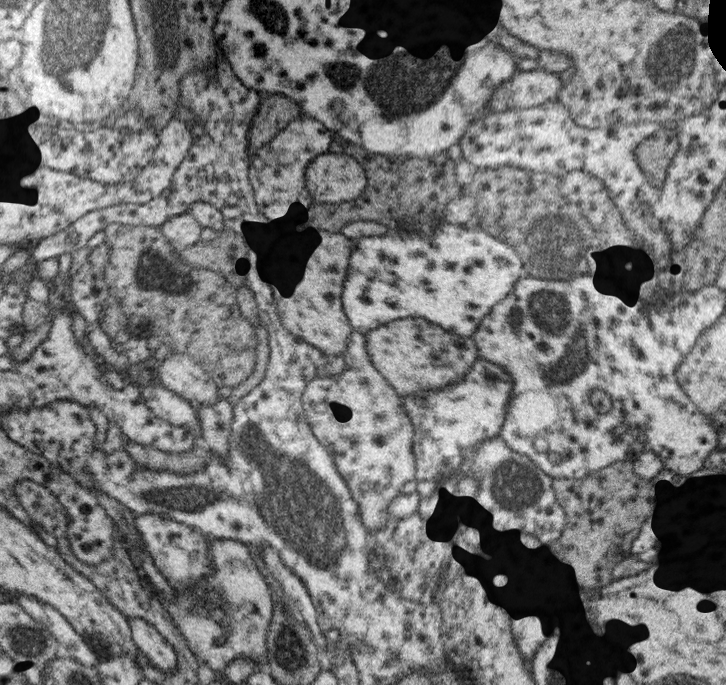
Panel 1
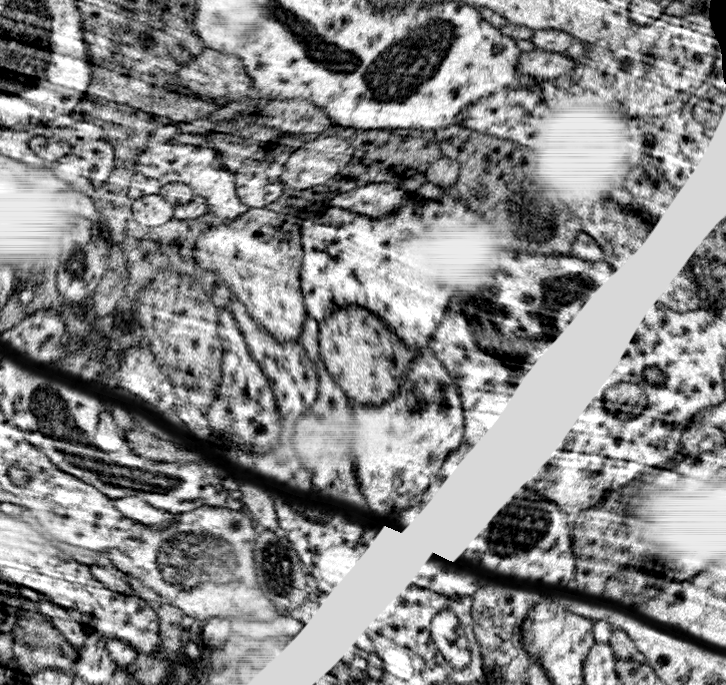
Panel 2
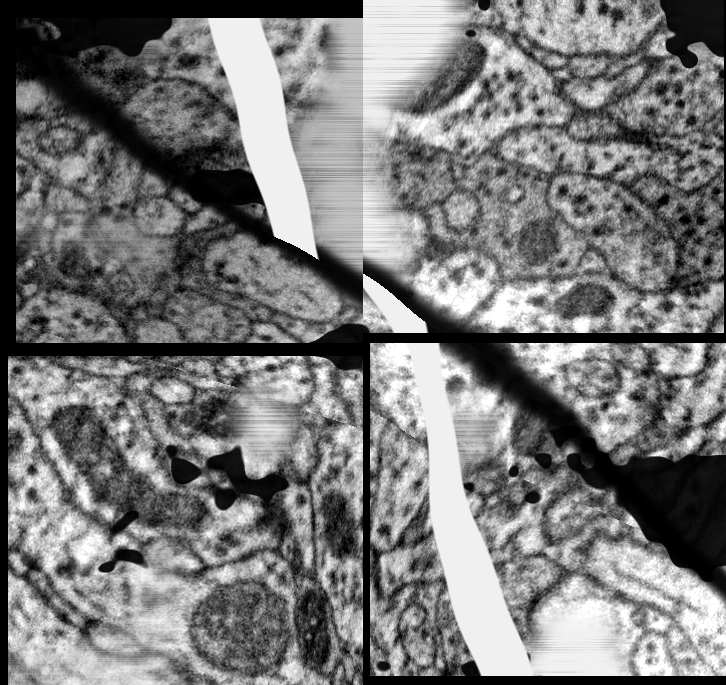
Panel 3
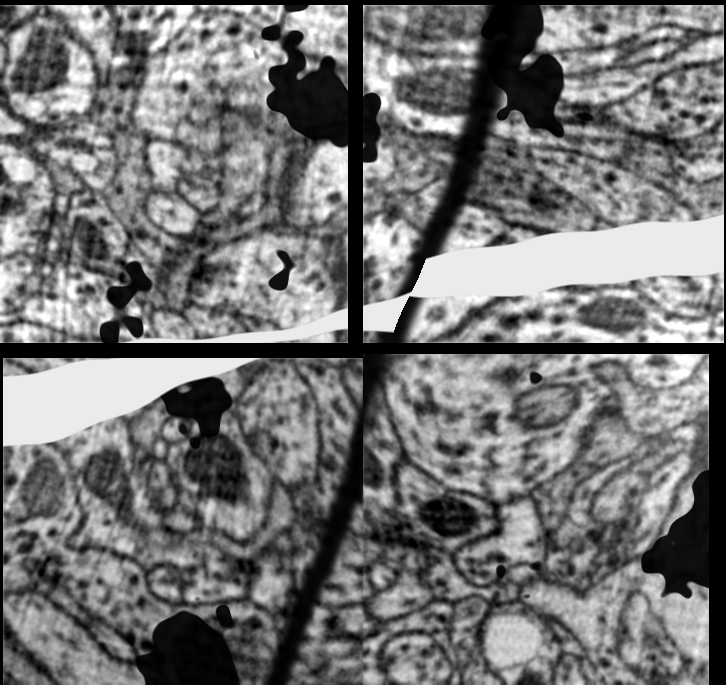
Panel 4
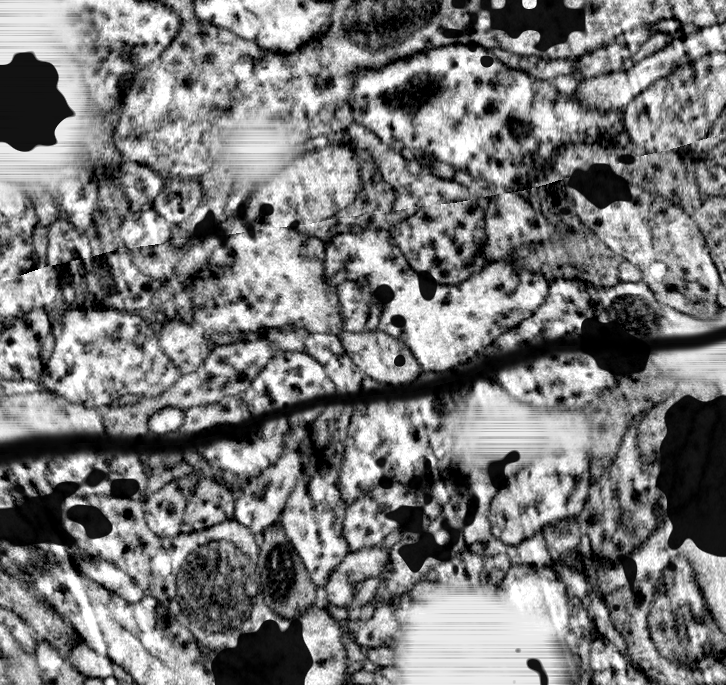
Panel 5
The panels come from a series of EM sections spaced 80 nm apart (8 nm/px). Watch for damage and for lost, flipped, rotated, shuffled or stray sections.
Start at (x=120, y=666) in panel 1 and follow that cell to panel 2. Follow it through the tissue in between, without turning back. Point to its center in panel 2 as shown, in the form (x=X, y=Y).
(x=95, y=666)

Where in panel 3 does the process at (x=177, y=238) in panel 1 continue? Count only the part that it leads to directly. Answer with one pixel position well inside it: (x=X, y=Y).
(x=159, y=218)

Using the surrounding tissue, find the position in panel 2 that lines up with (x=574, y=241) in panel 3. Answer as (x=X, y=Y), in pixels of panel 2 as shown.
(x=569, y=220)

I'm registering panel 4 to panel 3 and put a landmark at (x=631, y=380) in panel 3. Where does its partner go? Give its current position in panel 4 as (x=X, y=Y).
(x=599, y=399)

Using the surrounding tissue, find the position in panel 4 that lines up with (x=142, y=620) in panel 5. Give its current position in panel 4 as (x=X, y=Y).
(x=132, y=677)

